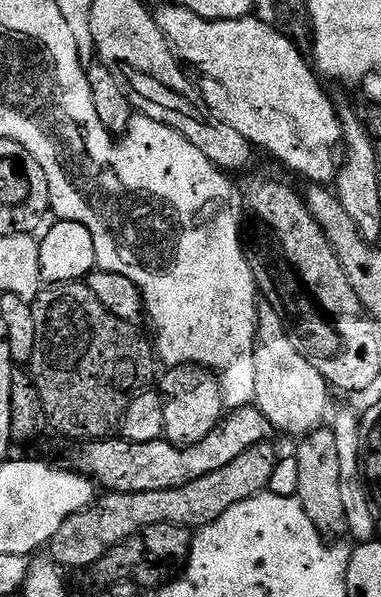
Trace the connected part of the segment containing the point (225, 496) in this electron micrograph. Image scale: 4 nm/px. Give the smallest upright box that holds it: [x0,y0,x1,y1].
[50,442,278,568]

